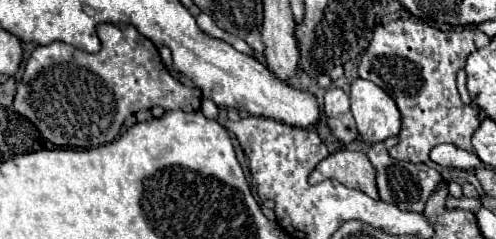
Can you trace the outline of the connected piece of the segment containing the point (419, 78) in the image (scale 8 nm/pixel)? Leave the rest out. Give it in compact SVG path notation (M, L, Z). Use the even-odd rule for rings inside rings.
M395 20L385 26L377 26L373 32L373 40L369 48L365 50L361 64L359 64L359 78L365 78L373 84L377 84L381 90L385 90L397 104L401 112L401 132L399 132L399 142L389 150L389 154L395 160L405 160L405 162L427 162L429 152L437 144L455 144L461 150L473 152L471 146L471 136L477 130L477 114L479 108L463 104L461 108L461 96L457 92L457 72L465 66L467 56L475 50L473 46L473 34L471 30L463 32L443 32L439 28L433 28L421 20Z

